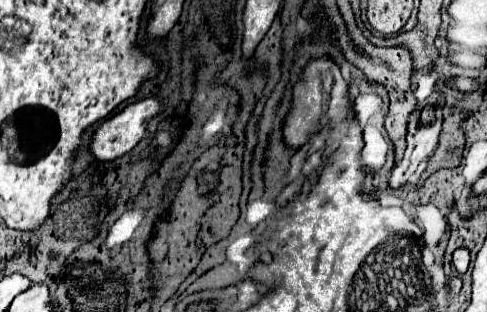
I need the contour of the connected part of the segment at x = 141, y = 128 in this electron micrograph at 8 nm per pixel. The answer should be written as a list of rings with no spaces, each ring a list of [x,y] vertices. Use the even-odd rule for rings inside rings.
[[[143,98],[125,106],[119,114],[105,120],[93,136],[93,156],[99,160],[115,160],[133,150],[145,136],[147,124],[161,112],[157,98]]]

